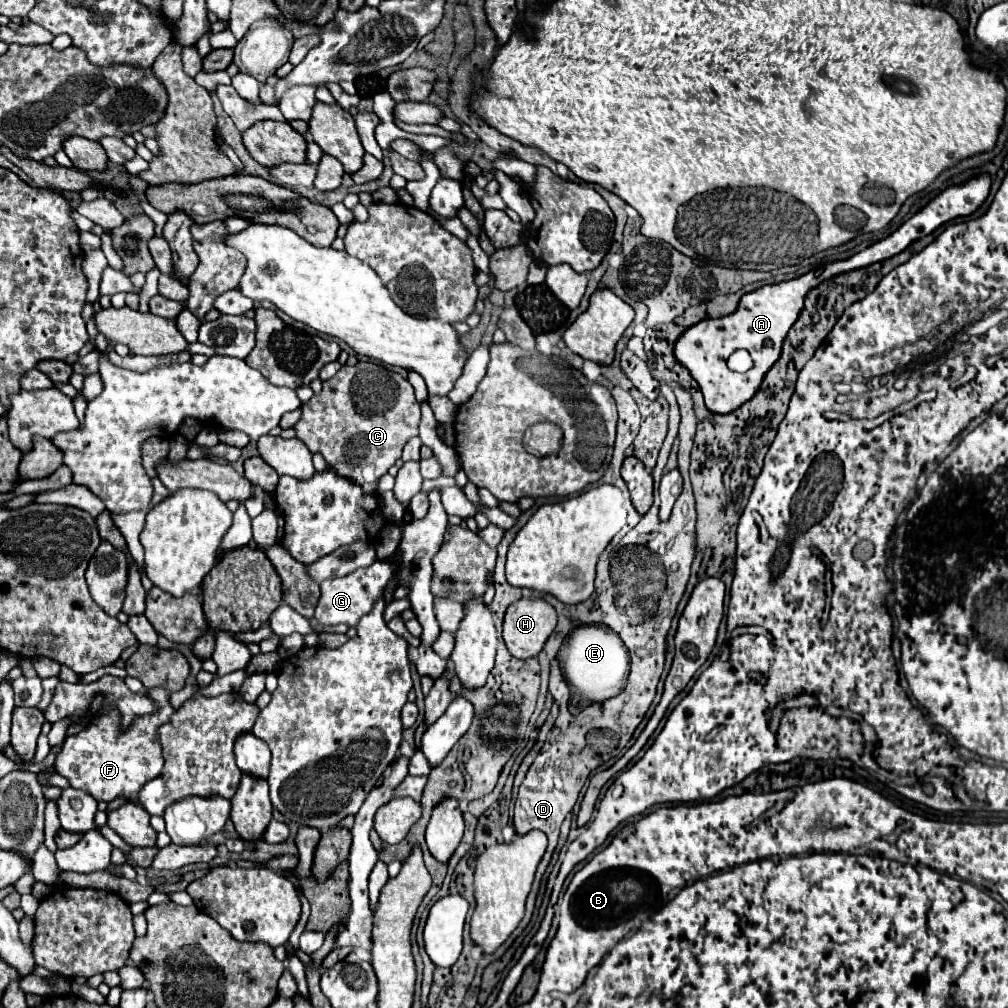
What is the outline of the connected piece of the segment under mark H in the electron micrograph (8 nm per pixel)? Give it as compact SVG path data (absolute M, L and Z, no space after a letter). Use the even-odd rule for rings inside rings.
M537 598L533 602L517 600L505 612L503 640L511 656L527 660L537 656L551 632L555 630L557 614L551 604Z

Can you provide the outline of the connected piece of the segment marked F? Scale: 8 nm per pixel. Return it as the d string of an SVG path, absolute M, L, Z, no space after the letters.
M165 688L149 690L149 696L161 704L157 710L157 716L145 716L145 720L137 720L125 736L117 736L117 720L113 716L105 716L105 720L97 720L97 724L89 724L89 728L83 728L79 734L69 736L55 760L53 770L59 772L69 780L73 788L85 790L91 794L97 802L111 802L115 798L125 796L125 800L135 802L139 796L139 790L153 778L161 774L163 760L161 760L161 748L157 748L157 728L165 722L169 722L169 716L175 712L169 708L169 692Z

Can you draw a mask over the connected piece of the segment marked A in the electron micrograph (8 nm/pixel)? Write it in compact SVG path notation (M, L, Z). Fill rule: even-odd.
M809 272L809 274L789 280L789 282L763 286L755 292L745 294L741 298L741 304L735 314L715 318L715 320L713 318L701 320L699 324L691 326L681 336L681 340L677 340L675 356L681 364L685 364L685 368L691 372L691 376L697 380L697 384L705 396L705 406L711 412L729 414L729 412L737 410L741 404L749 402L757 394L765 374L771 370L771 366L781 356L783 340L785 340L787 332L791 330L791 326L795 324L795 320L799 318L799 314L803 310L805 296L809 294L809 290L813 286L819 286L821 282L823 282L823 278ZM737 348L745 348L751 354L755 366L749 372L739 374L739 372L731 372L727 368L725 362L731 356L731 352Z

